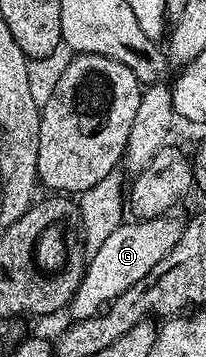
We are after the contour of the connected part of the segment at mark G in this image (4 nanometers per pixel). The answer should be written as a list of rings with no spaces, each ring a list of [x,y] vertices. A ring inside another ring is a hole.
[[[174,215],[156,218],[130,219],[115,229],[100,249],[89,256],[81,281],[76,288],[68,313],[73,320],[97,316],[114,298],[140,282],[173,250],[181,238],[184,223]]]

